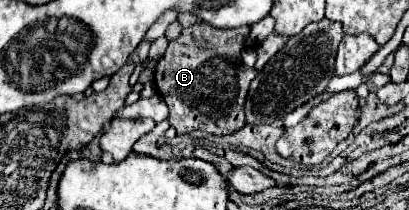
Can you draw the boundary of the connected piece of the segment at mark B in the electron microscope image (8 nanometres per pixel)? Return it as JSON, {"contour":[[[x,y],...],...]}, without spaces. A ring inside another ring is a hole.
{"contour":[[[194,23],[188,29],[182,29],[180,37],[170,41],[166,53],[162,59],[158,59],[158,65],[154,69],[154,85],[158,95],[166,101],[170,115],[168,121],[176,129],[176,135],[190,133],[194,129],[202,129],[212,135],[232,135],[240,127],[244,127],[244,101],[248,93],[250,81],[256,77],[256,69],[242,65],[240,53],[244,49],[244,41],[250,27],[236,27],[236,29],[216,29],[208,23]]]}

